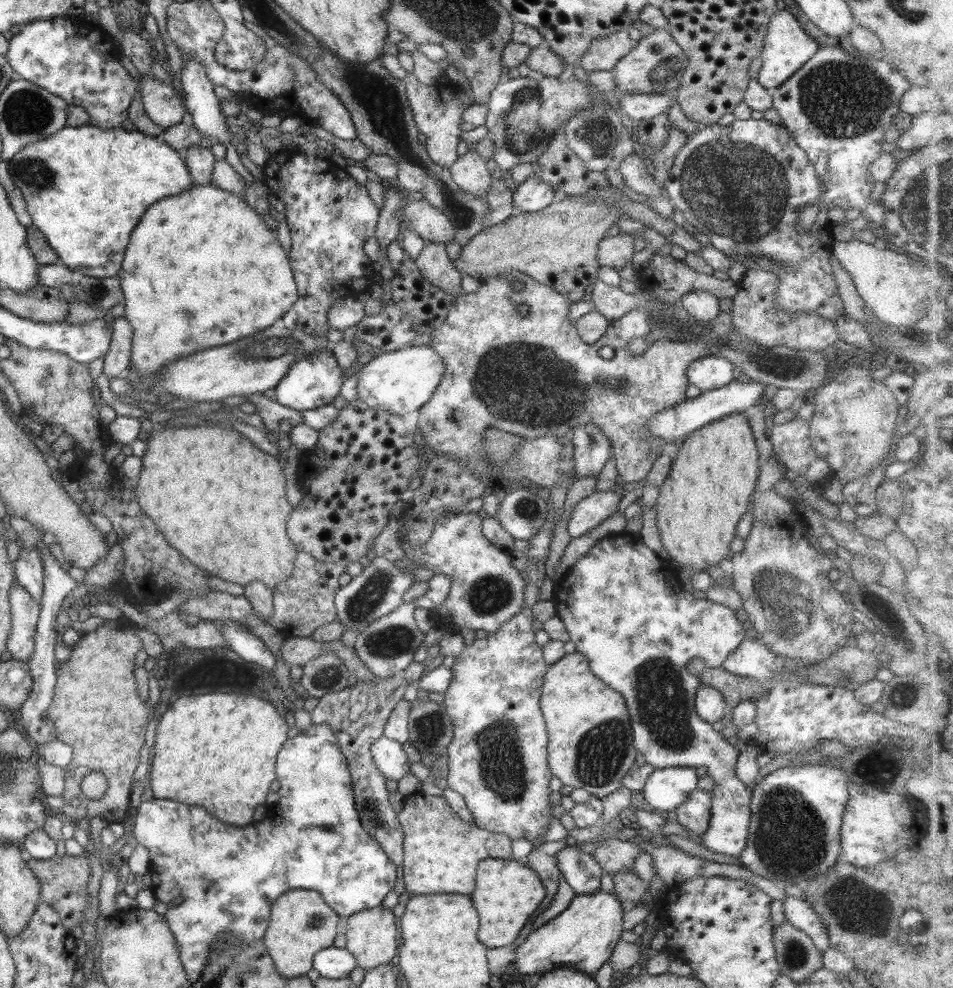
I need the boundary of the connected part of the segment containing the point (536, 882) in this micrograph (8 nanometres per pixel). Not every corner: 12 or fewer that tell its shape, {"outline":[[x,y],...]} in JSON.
{"outline":[[483,859],[477,938],[511,945],[546,890],[521,861]]}

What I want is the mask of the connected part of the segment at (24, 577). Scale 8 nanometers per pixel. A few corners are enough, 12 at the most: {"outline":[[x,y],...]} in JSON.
{"outline":[[21,545],[15,581],[37,604],[43,567],[37,549]]}

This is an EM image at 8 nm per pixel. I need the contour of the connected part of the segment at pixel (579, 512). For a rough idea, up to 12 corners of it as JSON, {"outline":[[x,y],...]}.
{"outline":[[591,492],[571,508],[570,538],[585,535],[617,510],[622,496]]}

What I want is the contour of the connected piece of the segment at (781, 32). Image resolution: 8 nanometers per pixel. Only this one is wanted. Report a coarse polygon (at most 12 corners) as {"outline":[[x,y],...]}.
{"outline":[[788,11],[766,26],[756,81],[775,90],[818,49]]}

